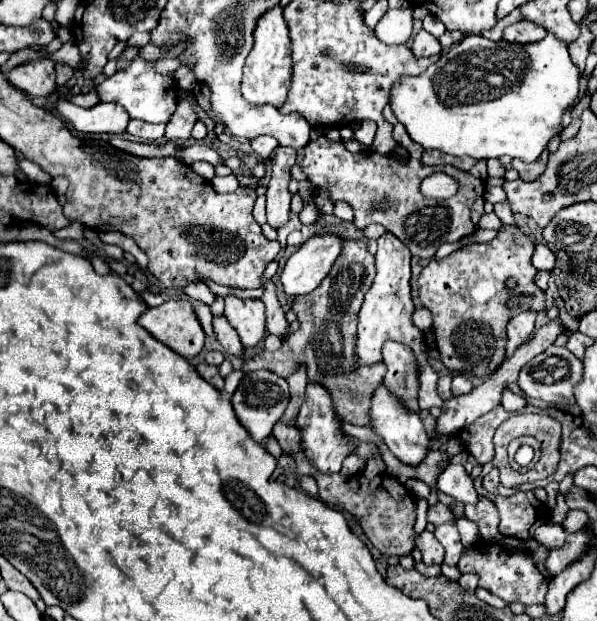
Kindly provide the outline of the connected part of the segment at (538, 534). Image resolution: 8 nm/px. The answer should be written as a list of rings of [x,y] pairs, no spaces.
[[[548,521],[548,523],[540,525],[540,527],[534,531],[534,539],[536,539],[538,543],[542,543],[544,547],[548,547],[548,549],[556,549],[556,547],[564,545],[566,533],[564,533],[562,525]]]

